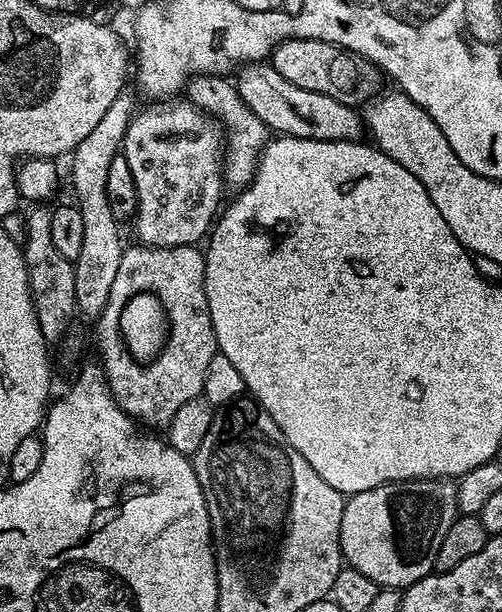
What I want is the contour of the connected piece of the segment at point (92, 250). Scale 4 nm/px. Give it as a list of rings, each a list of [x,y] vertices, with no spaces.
[[[124,90],[117,94],[117,98],[113,98],[101,122],[93,126],[92,132],[87,137],[81,138],[81,142],[69,156],[71,188],[75,191],[73,200],[81,210],[81,219],[85,222],[81,254],[77,254],[77,258],[73,261],[75,306],[80,317],[97,318],[103,313],[109,302],[109,290],[117,278],[117,269],[121,267],[125,241],[119,237],[120,221],[115,219],[113,210],[109,210],[109,196],[105,190],[105,181],[108,178],[109,162],[113,162],[113,158],[120,155],[127,128],[131,125],[132,116],[137,112],[136,93],[132,92]]]

